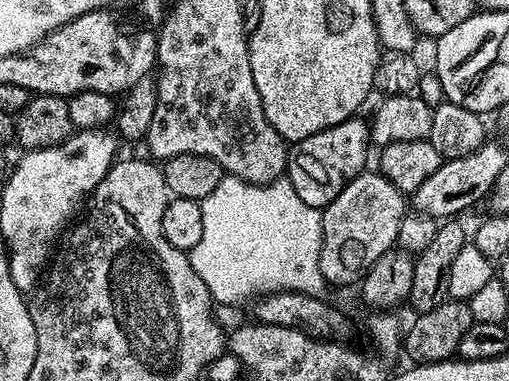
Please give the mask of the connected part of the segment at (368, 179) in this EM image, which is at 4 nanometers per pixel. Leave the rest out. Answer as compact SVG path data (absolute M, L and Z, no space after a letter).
M365 169L344 186L342 193L330 201L328 207L323 208L320 220L322 221L322 245L320 246L320 272L325 284L352 283L363 279L364 274L387 251L396 247L398 225L406 214L406 196L376 169Z

